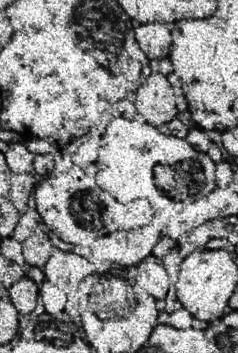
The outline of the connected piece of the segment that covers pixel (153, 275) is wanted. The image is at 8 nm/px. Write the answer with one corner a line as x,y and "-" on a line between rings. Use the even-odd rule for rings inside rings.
144,261
136,269
136,285
140,291
152,295
154,299
164,299
168,291
168,277
164,267
154,261

